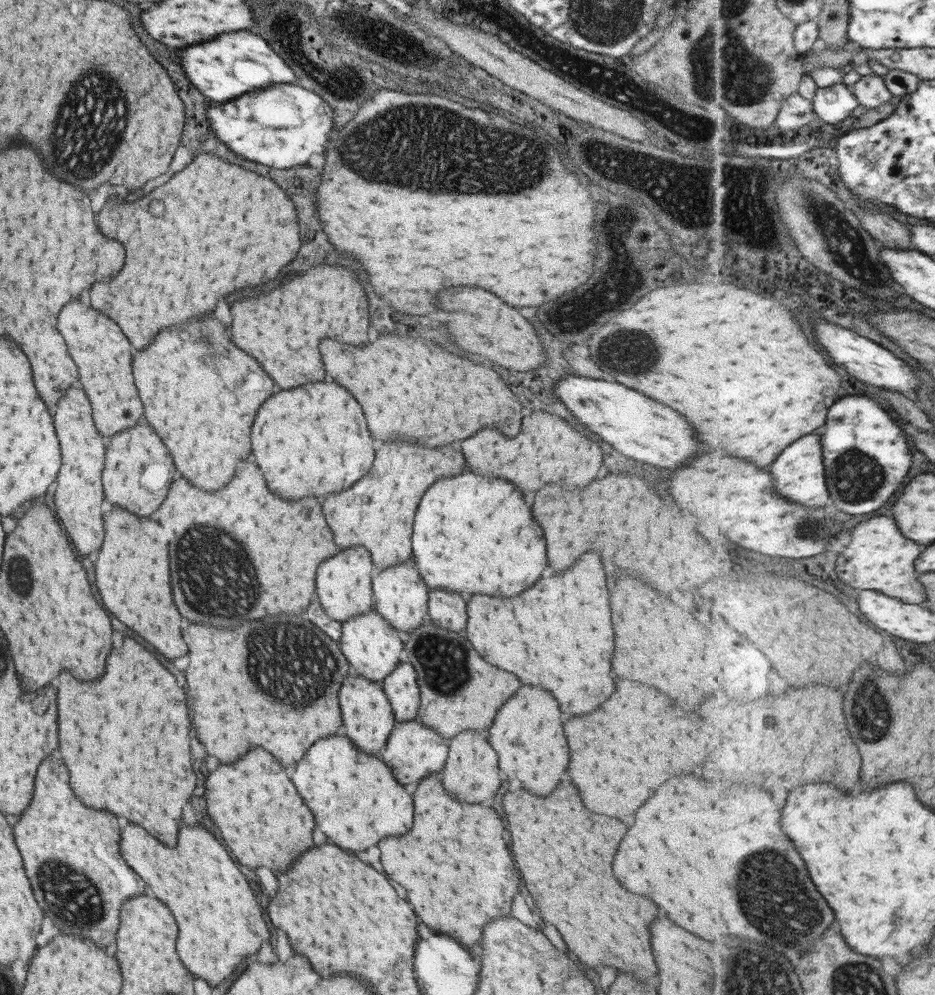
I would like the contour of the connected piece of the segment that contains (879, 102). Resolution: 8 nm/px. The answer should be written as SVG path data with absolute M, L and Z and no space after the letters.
M864 76L854 86L854 91L860 105L867 110L873 110L885 106L894 98L894 92L890 90L884 76Z

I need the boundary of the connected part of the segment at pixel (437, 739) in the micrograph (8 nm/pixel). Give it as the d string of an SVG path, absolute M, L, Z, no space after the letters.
M419 718L408 722L397 722L392 729L384 749L380 752L380 757L392 768L392 774L396 780L404 786L408 784L418 784L422 778L426 778L432 772L440 772L445 765L446 754L448 754L448 740L439 734L434 734L434 730L426 728Z

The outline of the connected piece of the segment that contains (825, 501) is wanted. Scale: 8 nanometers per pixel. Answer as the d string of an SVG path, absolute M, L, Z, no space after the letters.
M810 434L810 436L806 436L798 442L794 442L794 446L790 446L790 450L786 450L786 454L782 454L773 462L770 470L774 475L778 492L788 500L799 502L799 504L810 508L822 508L831 503L832 498L825 465L825 446L822 444L822 436Z

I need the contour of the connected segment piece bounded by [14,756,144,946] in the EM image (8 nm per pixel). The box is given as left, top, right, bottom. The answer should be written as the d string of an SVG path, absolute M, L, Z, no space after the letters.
M50 756L46 758L46 762L42 762L36 776L34 800L24 812L26 816L22 816L14 826L14 840L24 858L24 868L32 884L32 892L36 896L38 906L42 906L44 916L48 916L60 932L88 938L96 942L96 946L108 946L116 938L116 930L120 926L120 908L124 900L144 894L144 882L142 877L138 876L127 862L124 862L120 854L120 844L118 844L120 828L116 818L112 814L94 812L86 808L82 802L78 802L68 782L70 782L70 776L62 760Z

